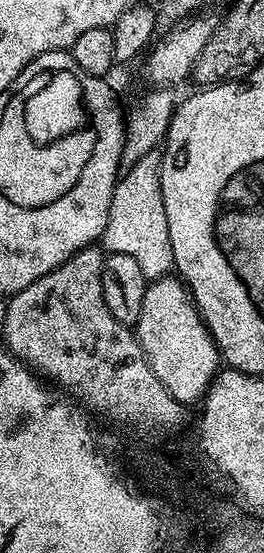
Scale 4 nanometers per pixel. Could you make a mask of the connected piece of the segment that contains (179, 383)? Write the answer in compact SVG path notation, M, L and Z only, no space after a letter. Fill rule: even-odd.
M161 277L146 285L135 333L151 372L159 376L170 396L182 404L200 403L219 373L219 355L201 319L201 311L193 305L188 289L176 277Z

